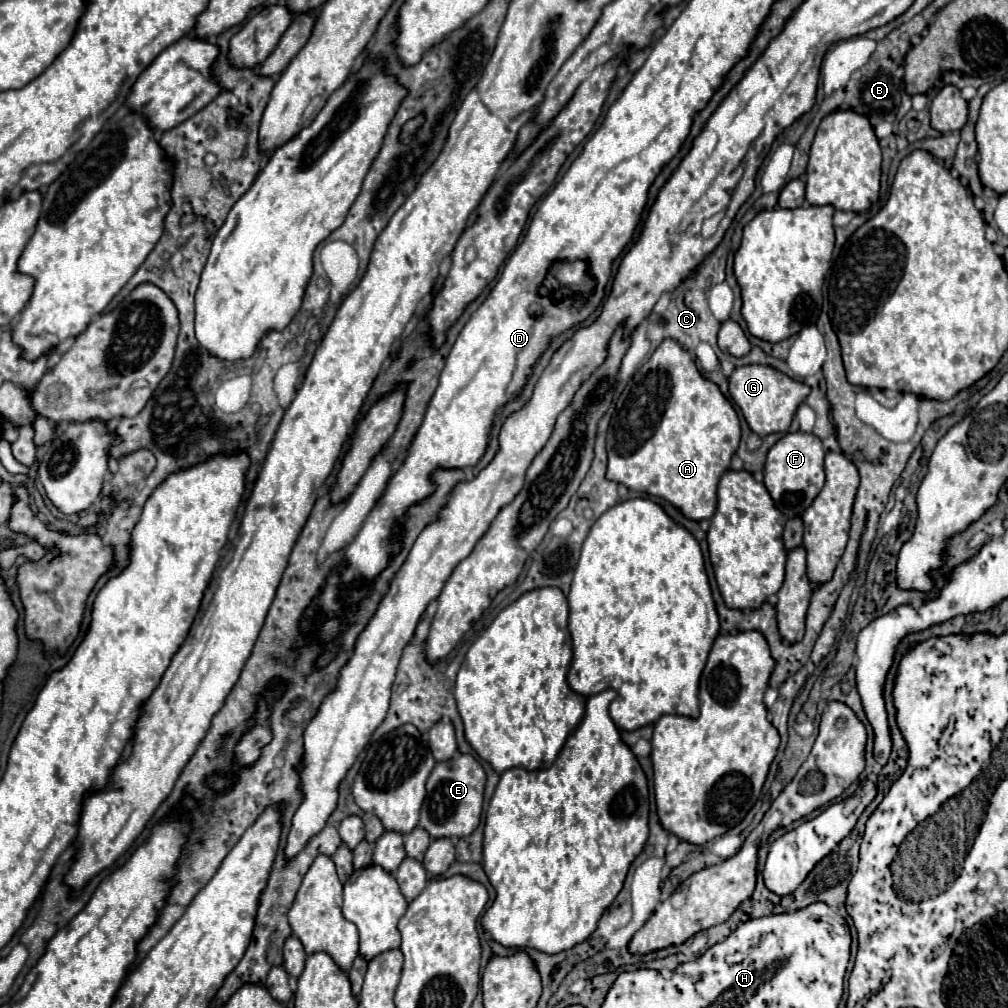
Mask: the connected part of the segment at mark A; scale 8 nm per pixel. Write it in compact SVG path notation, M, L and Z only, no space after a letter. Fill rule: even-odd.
M666 338L650 360L634 374L618 398L612 416L606 446L608 472L606 478L626 484L630 490L640 490L650 496L660 496L672 502L690 520L710 518L716 512L716 486L720 476L730 468L730 458L740 442L740 418L718 384L704 378L696 360L676 340Z

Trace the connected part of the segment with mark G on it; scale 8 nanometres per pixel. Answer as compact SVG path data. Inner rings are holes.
M748 364L740 366L730 374L730 396L742 410L748 426L754 434L772 434L772 432L788 432L790 422L794 418L796 408L806 400L810 388L804 382L796 382L784 372L778 372L766 364Z

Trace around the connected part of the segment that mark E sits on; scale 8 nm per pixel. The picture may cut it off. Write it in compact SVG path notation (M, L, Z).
M458 754L448 762L438 762L426 782L426 798L420 812L420 828L432 838L462 838L472 834L482 816L486 772L472 754Z

